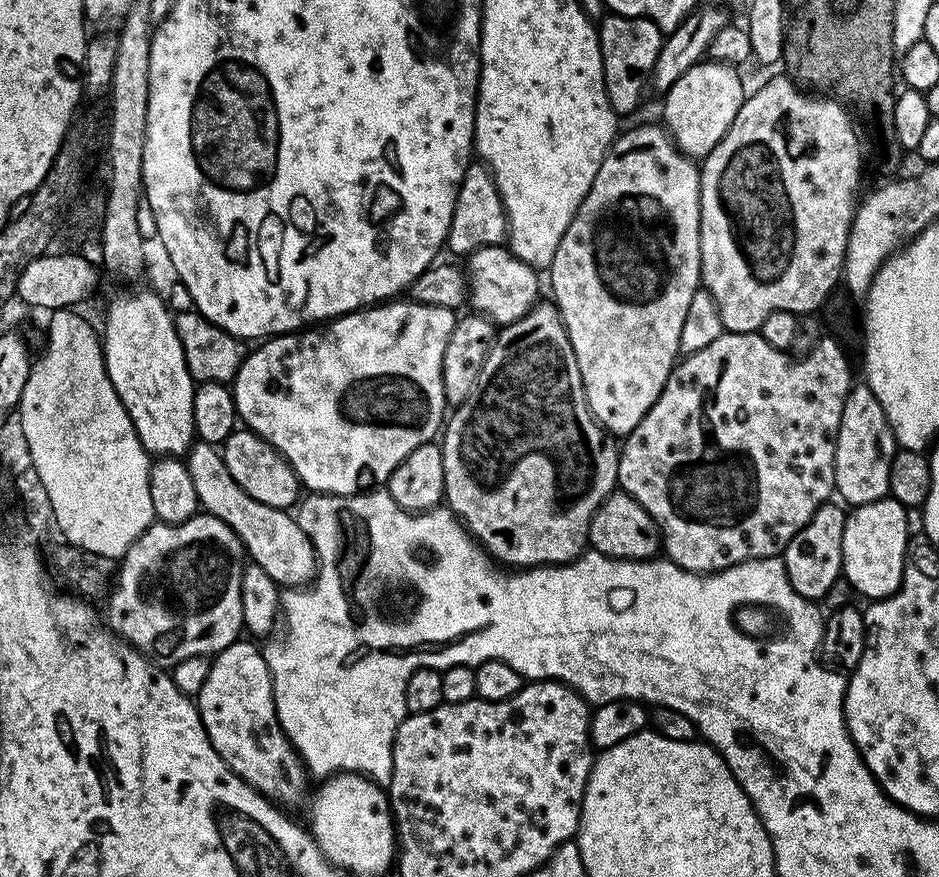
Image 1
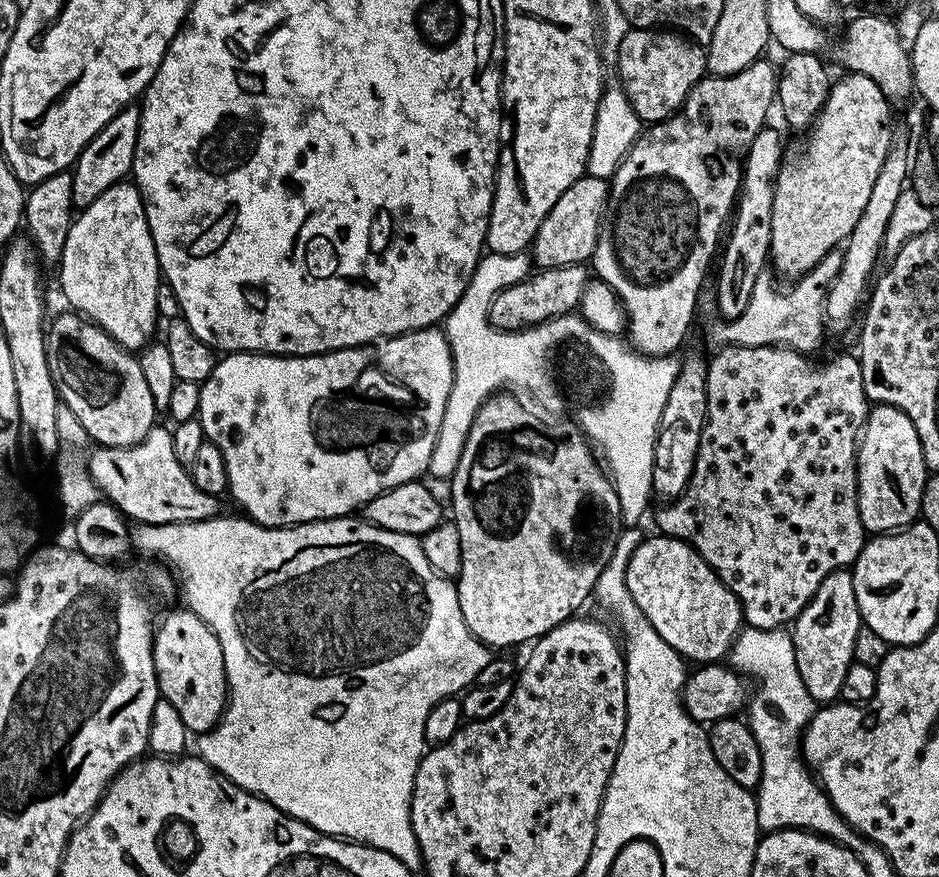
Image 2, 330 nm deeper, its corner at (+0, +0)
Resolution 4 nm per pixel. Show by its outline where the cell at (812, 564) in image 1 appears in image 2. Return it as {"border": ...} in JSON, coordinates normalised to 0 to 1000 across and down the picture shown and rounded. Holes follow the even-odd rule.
{"border":[[[890,648],[875,659],[875,668],[867,673],[867,682],[863,682],[841,716],[850,769],[854,778],[858,778],[858,787],[863,787],[870,800],[886,800],[894,795],[897,772],[909,756],[909,727],[914,727],[917,714],[907,653],[903,648]]]}

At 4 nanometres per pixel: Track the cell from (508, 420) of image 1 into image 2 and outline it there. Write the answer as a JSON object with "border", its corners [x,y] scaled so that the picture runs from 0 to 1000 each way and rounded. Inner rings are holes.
{"border":[[[529,449],[522,452],[518,460],[509,468],[509,472],[505,472],[505,481],[501,486],[501,490],[496,495],[496,504],[492,509],[492,518],[486,526],[481,538],[481,584],[479,579],[479,588],[488,604],[488,613],[492,613],[492,650],[490,651],[488,660],[485,662],[486,676],[488,677],[488,691],[492,696],[492,705],[496,705],[496,714],[507,724],[514,734],[519,734],[525,741],[537,739],[540,734],[558,734],[570,732],[575,726],[581,724],[586,718],[593,716],[600,707],[608,707],[614,701],[613,698],[622,688],[625,686],[626,680],[632,678],[635,665],[637,664],[637,655],[641,655],[641,650],[645,650],[645,641],[650,641],[650,632],[654,632],[654,623],[658,618],[660,608],[662,605],[662,596],[660,597],[660,587],[662,580],[660,578],[660,569],[656,562],[656,555],[652,553],[652,548],[644,535],[641,532],[640,526],[637,523],[636,517],[633,514],[632,507],[617,491],[610,490],[606,497],[596,497],[591,502],[581,489],[575,488],[575,483],[571,480],[571,474],[567,470],[561,470],[552,457],[548,456],[548,450],[545,449]]]}

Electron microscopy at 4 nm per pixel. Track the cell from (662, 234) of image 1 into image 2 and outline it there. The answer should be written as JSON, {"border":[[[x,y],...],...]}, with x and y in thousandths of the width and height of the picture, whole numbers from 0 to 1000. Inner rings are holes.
{"border":[[[817,67],[804,68],[794,80],[790,80],[781,87],[751,86],[735,103],[731,116],[723,128],[712,132],[709,137],[704,137],[702,141],[687,145],[681,157],[675,162],[675,166],[662,180],[658,194],[650,202],[647,211],[647,236],[643,243],[643,250],[639,258],[635,284],[628,298],[629,304],[635,304],[634,314],[652,328],[657,341],[665,350],[665,359],[668,361],[667,383],[673,387],[672,396],[678,403],[691,408],[701,406],[716,406],[719,397],[733,383],[733,373],[737,369],[737,359],[741,356],[741,332],[750,324],[750,314],[754,310],[754,300],[759,296],[765,287],[765,279],[769,274],[769,266],[773,260],[773,252],[781,241],[784,225],[788,217],[788,203],[790,200],[789,188],[782,179],[775,178],[775,173],[794,171],[803,162],[803,157],[816,145],[814,137],[818,132],[818,127],[824,123],[824,115],[827,113],[826,94],[829,90],[829,78],[824,72],[817,73]]]}

